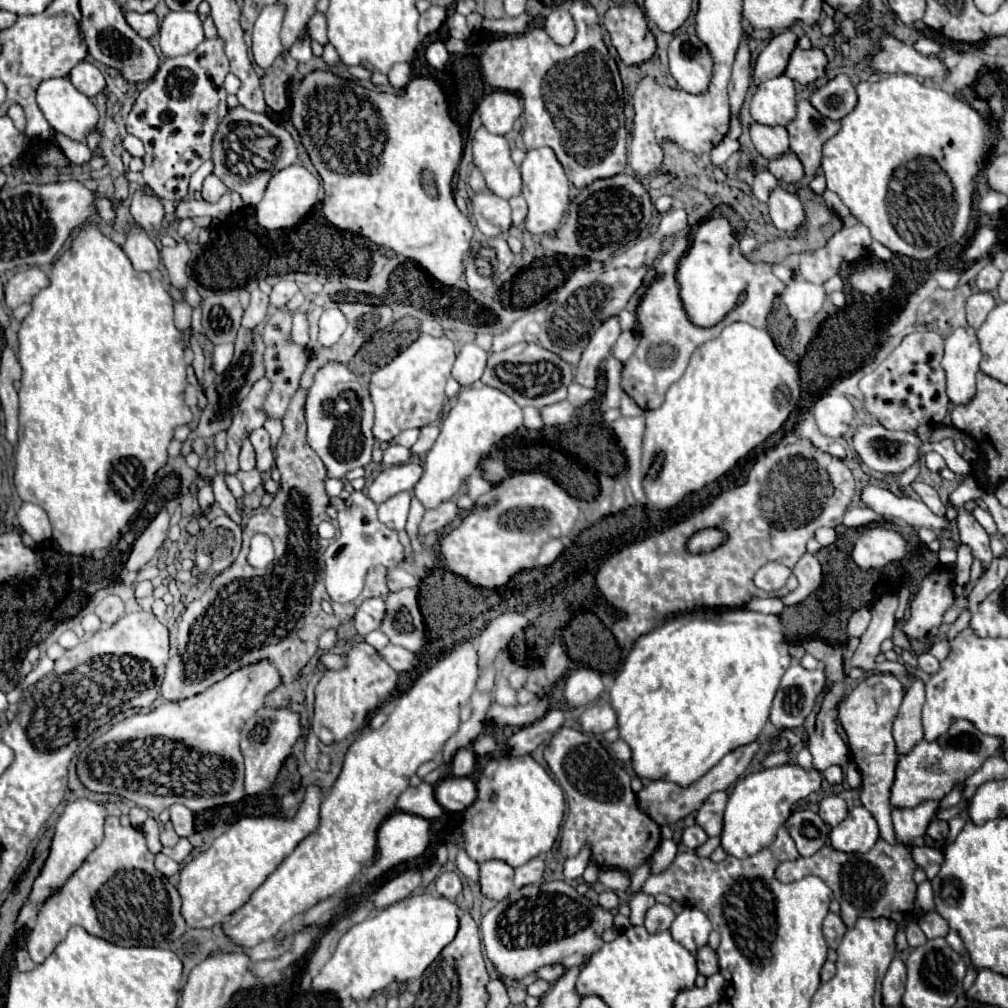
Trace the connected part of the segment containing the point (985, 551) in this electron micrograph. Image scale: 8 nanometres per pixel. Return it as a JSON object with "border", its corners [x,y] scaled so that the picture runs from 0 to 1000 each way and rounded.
{"border":[[[939,497],[939,503],[949,507],[949,523],[951,523],[951,529],[953,529],[953,539],[963,543],[965,553],[973,555],[975,563],[981,563],[981,555],[985,555],[985,549],[983,549],[983,543],[981,543],[979,527],[969,519],[965,509],[961,505],[957,505],[955,501],[943,501]]]}

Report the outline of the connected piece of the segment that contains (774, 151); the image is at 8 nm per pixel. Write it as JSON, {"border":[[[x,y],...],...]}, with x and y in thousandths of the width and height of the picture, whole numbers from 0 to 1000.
{"border":[[[745,122],[745,140],[753,154],[759,158],[771,158],[771,154],[777,154],[783,148],[783,136],[779,126],[769,124],[755,124],[755,122]]]}

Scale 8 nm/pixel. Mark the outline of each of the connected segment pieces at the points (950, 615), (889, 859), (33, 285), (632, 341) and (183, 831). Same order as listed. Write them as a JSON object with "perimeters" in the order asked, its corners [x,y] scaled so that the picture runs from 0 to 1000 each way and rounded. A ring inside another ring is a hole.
{"perimeters":[[[[949,590],[947,592],[947,598],[938,606],[938,610],[936,610],[936,618],[947,618],[947,614],[957,606],[957,604],[961,604],[961,592],[959,590]]],[[[872,832],[862,846],[836,846],[824,838],[818,838],[805,850],[793,850],[775,856],[771,860],[771,872],[785,876],[797,872],[799,868],[814,870],[834,896],[834,910],[838,912],[838,918],[846,920],[852,910],[882,910],[886,904],[904,906],[910,884],[910,878],[906,876],[906,864],[908,856],[904,854],[900,838],[882,838]]],[[[25,265],[17,269],[5,283],[5,301],[9,307],[15,307],[23,301],[29,301],[37,289],[49,283],[47,273],[39,265]]],[[[618,328],[616,334],[612,336],[610,344],[608,344],[608,354],[618,360],[624,352],[628,352],[628,348],[632,344],[632,338],[634,338],[634,332],[630,328]]],[[[174,797],[168,801],[168,807],[170,807],[170,816],[172,816],[176,828],[186,830],[191,826],[191,805],[189,803]]]]}

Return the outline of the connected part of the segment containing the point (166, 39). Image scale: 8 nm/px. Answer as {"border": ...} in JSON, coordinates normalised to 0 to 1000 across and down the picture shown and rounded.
{"border":[[[170,11],[162,19],[158,35],[158,45],[164,57],[186,55],[203,39],[199,19],[189,11]]]}

